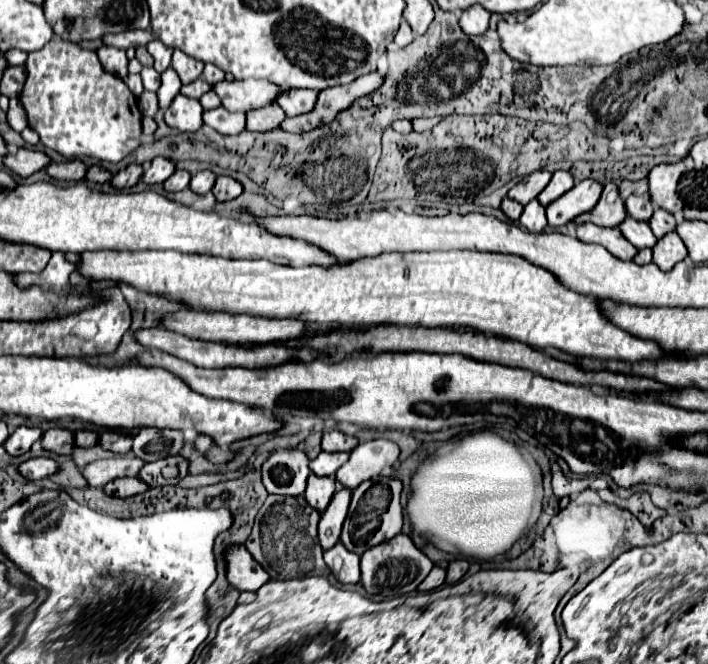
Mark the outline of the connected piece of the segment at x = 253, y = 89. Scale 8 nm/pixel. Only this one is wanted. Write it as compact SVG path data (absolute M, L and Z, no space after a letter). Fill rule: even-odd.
M223 81L213 87L223 101L227 111L253 111L267 105L273 105L277 97L285 91L283 87L269 81Z

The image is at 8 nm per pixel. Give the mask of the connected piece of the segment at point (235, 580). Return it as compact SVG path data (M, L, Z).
M243 545L227 549L227 579L239 591L259 591L271 577Z

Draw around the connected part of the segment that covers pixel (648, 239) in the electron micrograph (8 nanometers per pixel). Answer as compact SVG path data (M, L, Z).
M627 217L621 225L619 225L621 233L625 235L625 239L629 243L633 243L637 249L643 249L643 247L655 247L657 243L657 237L653 235L649 223L643 223L643 221L635 221L631 217Z

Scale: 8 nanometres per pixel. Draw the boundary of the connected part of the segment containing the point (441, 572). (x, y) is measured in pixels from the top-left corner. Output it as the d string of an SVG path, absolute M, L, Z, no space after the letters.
M433 567L431 573L427 575L427 579L419 585L419 591L433 591L433 589L439 589L443 583L445 583L445 575L447 571L443 567Z

